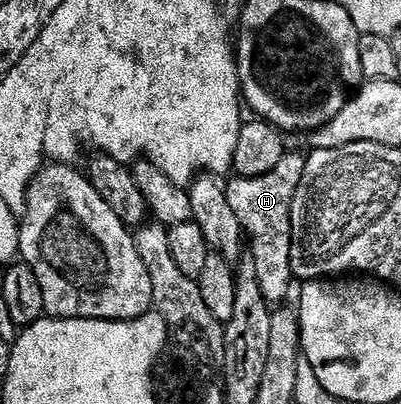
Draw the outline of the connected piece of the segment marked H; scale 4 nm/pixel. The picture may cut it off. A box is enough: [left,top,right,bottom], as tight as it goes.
[226,153,306,305]

